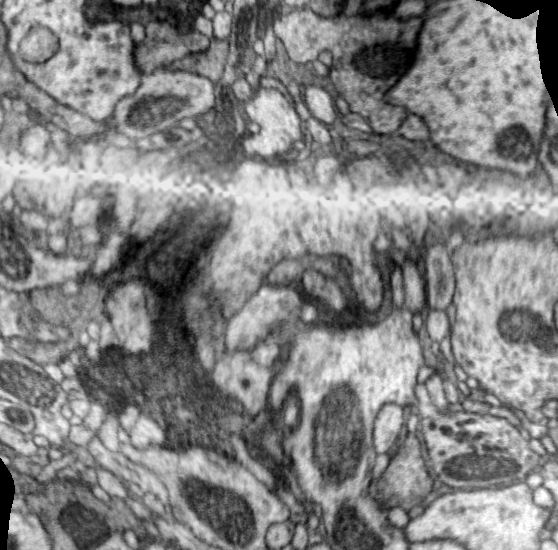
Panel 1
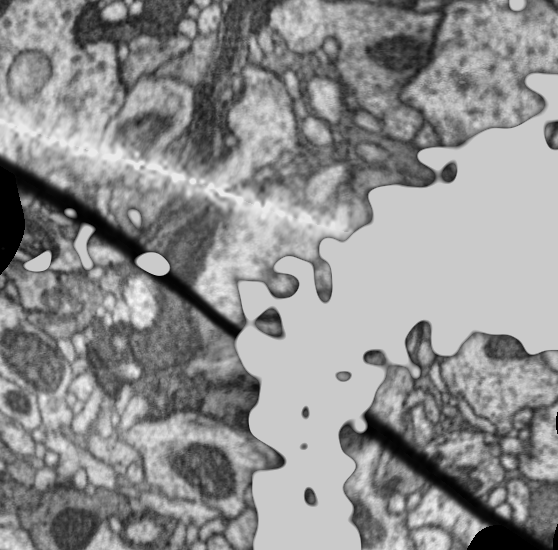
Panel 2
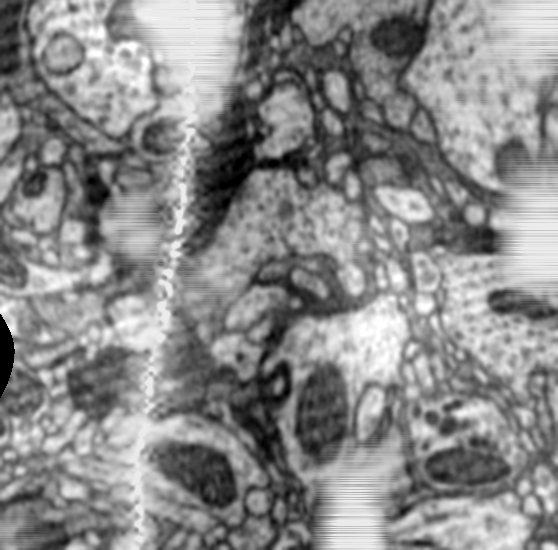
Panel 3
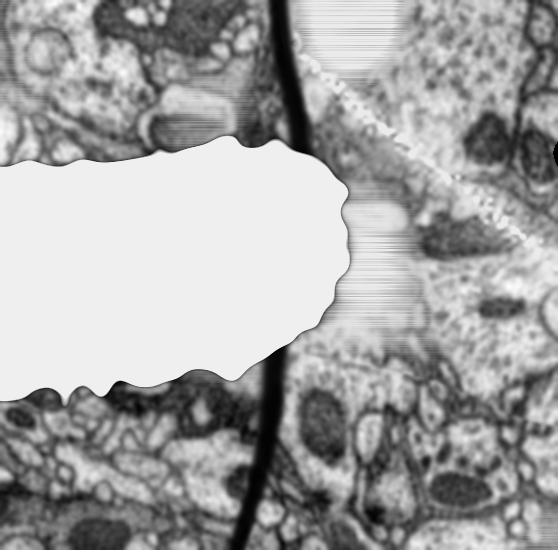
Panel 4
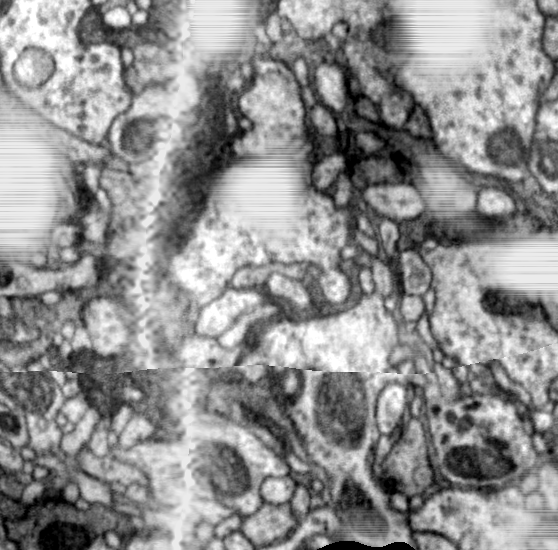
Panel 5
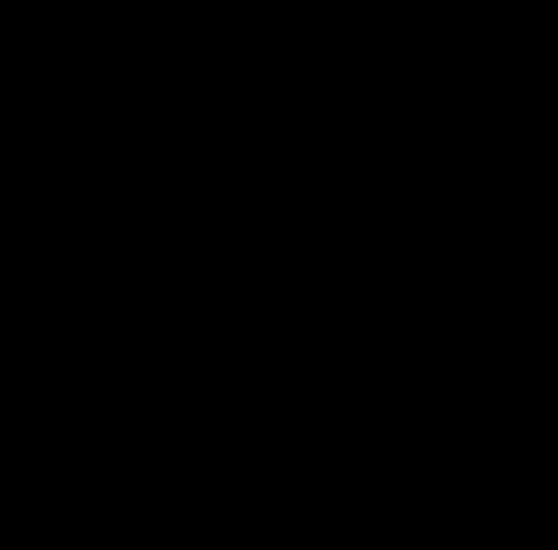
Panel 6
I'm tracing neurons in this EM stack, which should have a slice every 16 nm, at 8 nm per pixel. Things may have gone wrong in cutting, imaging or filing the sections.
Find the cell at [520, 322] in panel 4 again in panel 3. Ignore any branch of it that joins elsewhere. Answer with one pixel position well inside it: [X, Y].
[494, 311]

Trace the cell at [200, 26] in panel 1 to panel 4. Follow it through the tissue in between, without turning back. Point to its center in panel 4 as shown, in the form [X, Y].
[220, 49]

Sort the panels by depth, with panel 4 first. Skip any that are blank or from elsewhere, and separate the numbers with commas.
4, 2, 5, 3, 1

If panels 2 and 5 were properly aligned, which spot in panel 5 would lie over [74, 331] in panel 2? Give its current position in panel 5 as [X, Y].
[29, 359]

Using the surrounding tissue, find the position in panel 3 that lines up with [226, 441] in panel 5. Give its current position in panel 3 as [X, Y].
[217, 448]

